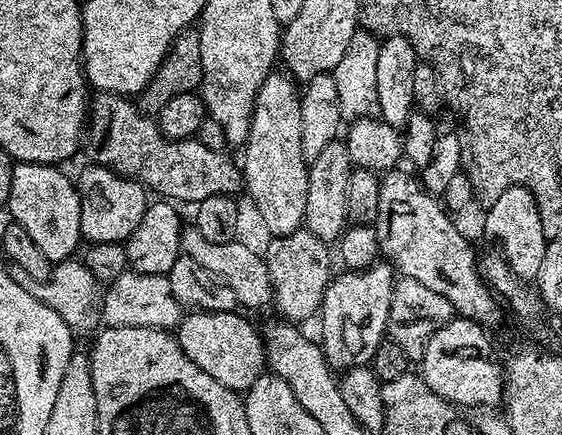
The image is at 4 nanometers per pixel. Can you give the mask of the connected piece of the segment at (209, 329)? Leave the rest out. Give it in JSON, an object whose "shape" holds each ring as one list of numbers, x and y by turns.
{"shape":[[191,311,180,320,177,326,179,346,217,383,236,391,245,391,265,372,267,354,263,352,263,338,260,330,255,329,242,317,239,311,212,313,210,311]]}

